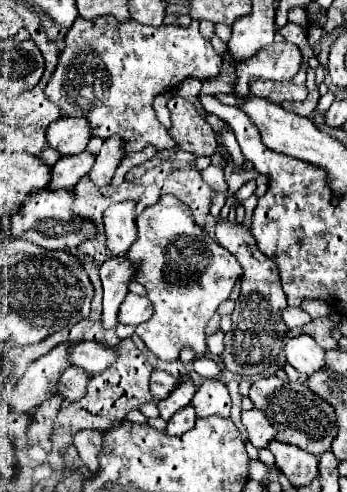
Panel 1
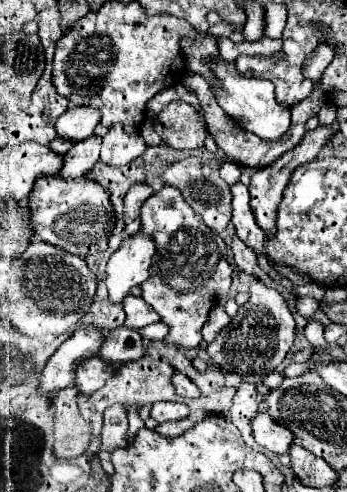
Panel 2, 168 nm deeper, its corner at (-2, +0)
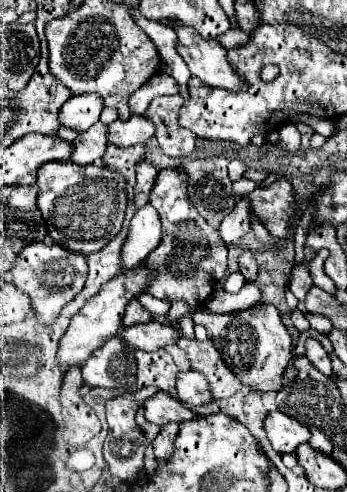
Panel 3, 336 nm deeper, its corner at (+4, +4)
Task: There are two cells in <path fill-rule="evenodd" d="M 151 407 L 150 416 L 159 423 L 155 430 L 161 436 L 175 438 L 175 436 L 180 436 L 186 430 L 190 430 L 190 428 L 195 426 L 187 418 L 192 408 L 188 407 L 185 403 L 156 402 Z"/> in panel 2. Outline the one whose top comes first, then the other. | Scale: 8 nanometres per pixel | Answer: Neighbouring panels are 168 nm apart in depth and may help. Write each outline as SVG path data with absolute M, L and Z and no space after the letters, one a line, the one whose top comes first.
M156 402L151 406L150 416L154 418L156 422L163 423L175 420L183 420L187 418L191 407L188 407L185 403L180 402Z
M184 418L183 420L159 423L155 430L158 431L161 436L175 438L175 436L182 435L186 430L190 430L193 426L195 426L193 422L188 418Z

